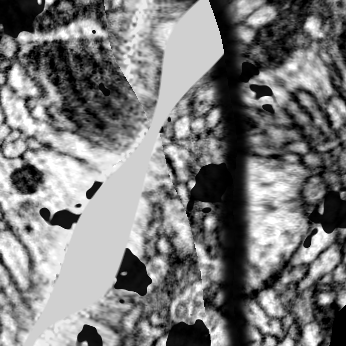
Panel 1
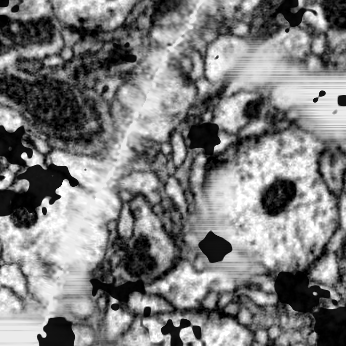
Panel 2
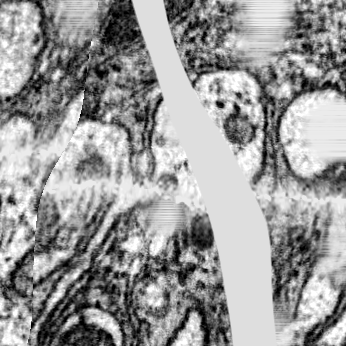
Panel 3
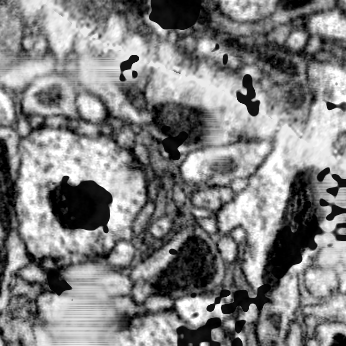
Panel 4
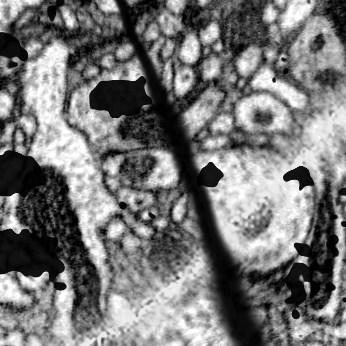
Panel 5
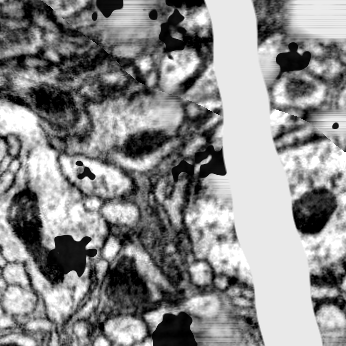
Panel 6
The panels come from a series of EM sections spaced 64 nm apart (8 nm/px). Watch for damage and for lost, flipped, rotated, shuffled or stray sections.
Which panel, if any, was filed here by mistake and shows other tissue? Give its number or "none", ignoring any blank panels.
3

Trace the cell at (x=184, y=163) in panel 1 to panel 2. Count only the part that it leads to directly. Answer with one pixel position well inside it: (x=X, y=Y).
(x=147, y=184)

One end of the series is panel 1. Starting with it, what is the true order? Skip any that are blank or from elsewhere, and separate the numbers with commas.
1, 2, 6, 4, 5

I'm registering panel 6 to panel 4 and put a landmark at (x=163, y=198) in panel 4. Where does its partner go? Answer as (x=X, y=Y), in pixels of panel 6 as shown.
(x=162, y=218)

